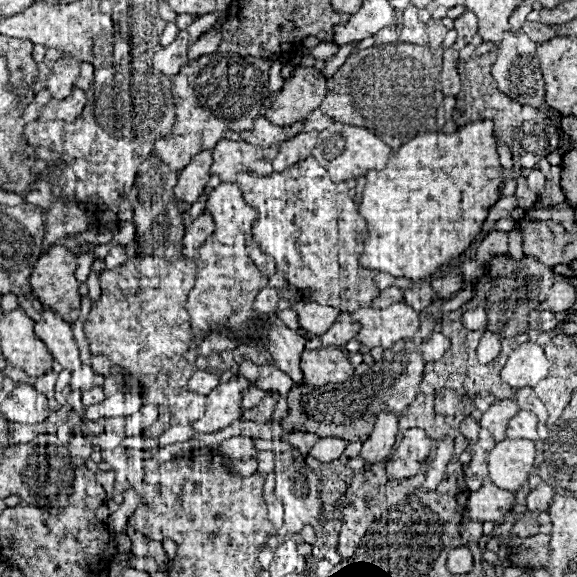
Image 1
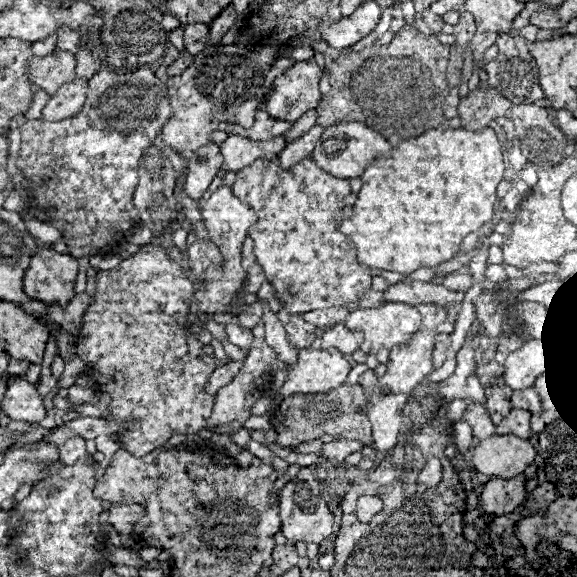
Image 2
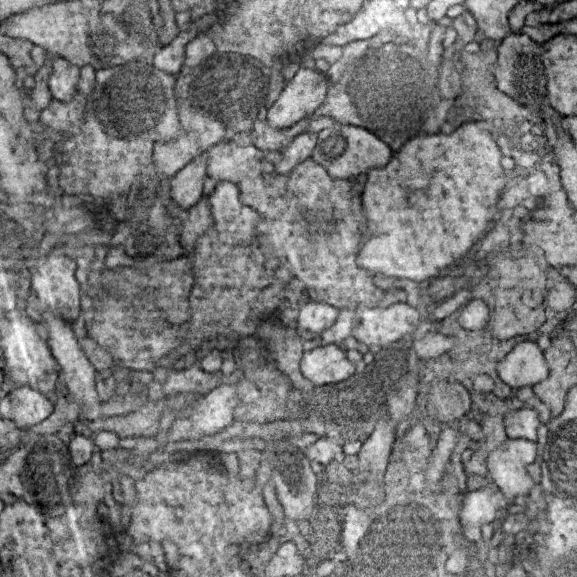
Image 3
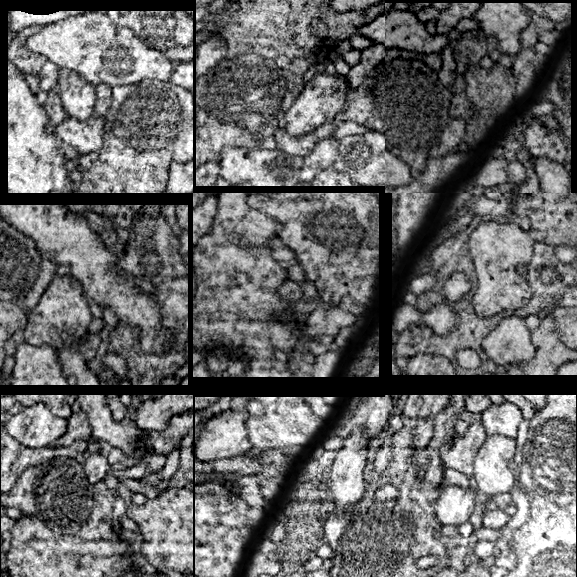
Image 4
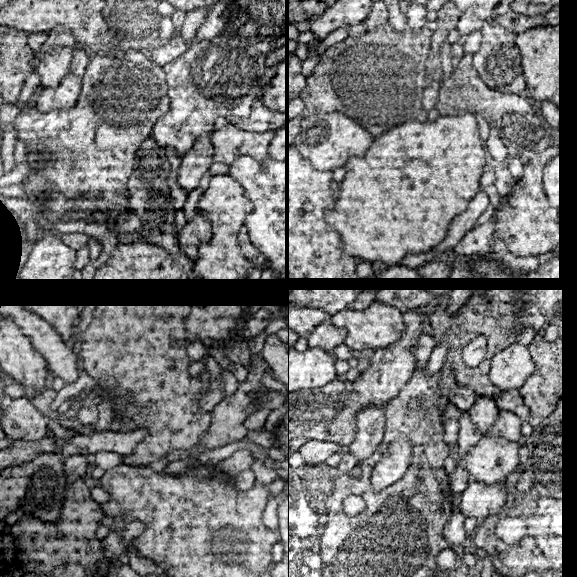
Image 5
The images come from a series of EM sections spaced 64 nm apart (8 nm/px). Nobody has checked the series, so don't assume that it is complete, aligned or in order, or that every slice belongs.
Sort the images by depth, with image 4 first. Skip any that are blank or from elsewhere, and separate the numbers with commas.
4, 3, 1, 5, 2

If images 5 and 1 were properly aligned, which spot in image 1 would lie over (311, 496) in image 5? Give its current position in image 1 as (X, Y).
(326, 495)

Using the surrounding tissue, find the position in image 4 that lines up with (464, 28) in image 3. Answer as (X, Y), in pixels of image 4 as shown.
(476, 43)

